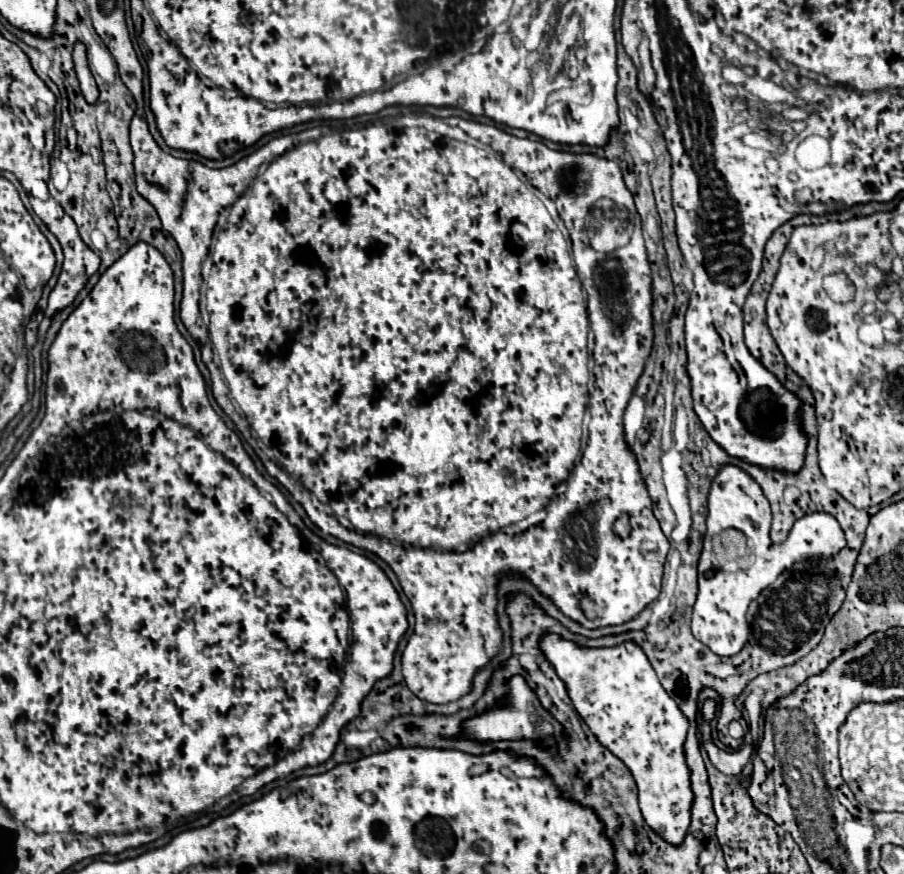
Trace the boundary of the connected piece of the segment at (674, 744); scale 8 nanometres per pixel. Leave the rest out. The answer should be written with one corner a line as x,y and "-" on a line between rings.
552,632
540,638
538,648
544,654
544,658
554,666
558,678
564,682
568,690
568,696
576,712
588,724
598,742
616,758
620,758
632,772
638,784
638,804
646,824
670,844
680,844
690,826
690,806
694,798
690,790
690,770
686,766
682,746
686,740
688,720
662,688
644,650
636,642
622,642
610,648
584,648

